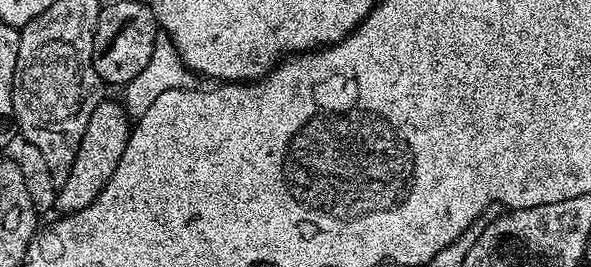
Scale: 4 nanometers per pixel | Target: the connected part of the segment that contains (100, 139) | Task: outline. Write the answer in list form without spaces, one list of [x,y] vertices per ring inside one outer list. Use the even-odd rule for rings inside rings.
[[[119,100],[101,101],[94,109],[94,115],[90,115],[90,123],[86,123],[86,131],[74,155],[74,163],[70,167],[70,175],[66,183],[59,185],[56,190],[56,209],[61,214],[81,213],[83,209],[88,209],[94,203],[94,199],[98,199],[106,183],[110,183],[110,175],[114,175],[114,167],[118,167],[118,159],[122,159],[122,151],[126,151],[129,132],[130,121],[123,104]]]

